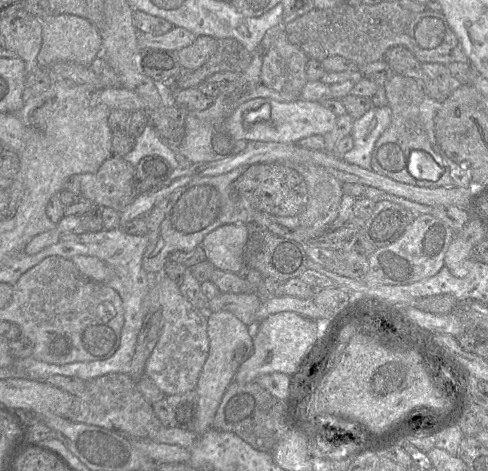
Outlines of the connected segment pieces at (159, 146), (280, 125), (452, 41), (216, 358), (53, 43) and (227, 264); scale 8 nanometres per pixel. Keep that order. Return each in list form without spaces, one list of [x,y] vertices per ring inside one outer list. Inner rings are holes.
[[[147,125],[143,133],[135,139],[133,150],[124,159],[133,167],[146,156],[157,155],[165,158],[173,169],[179,168],[176,157],[176,148],[171,147],[156,132],[152,125]]]
[[[256,98],[240,105],[228,119],[228,129],[237,138],[250,141],[296,144],[300,139],[331,131],[337,115],[319,102],[297,98],[291,102]]]
[[[381,1],[375,5],[361,3],[356,6],[337,4],[329,9],[313,9],[285,24],[285,31],[292,44],[299,47],[309,58],[320,62],[329,56],[342,56],[361,66],[381,60],[388,49],[396,46],[408,49],[421,64],[440,63],[448,65],[453,62],[468,62],[459,39],[441,11],[426,9],[423,12],[412,12],[402,8],[397,1]]]
[[[229,311],[207,312],[207,333],[209,338],[209,353],[200,373],[196,391],[198,394],[198,418],[194,431],[199,435],[212,428],[213,420],[222,397],[228,386],[234,381],[238,364],[250,352],[250,336],[253,327],[247,326]]]
[[[52,14],[43,19],[42,46],[38,54],[39,67],[50,67],[59,61],[90,66],[102,54],[102,37],[99,28],[86,17],[70,14]]]
[[[244,223],[221,226],[207,234],[201,245],[215,268],[238,273],[245,265],[244,250],[248,231]]]

